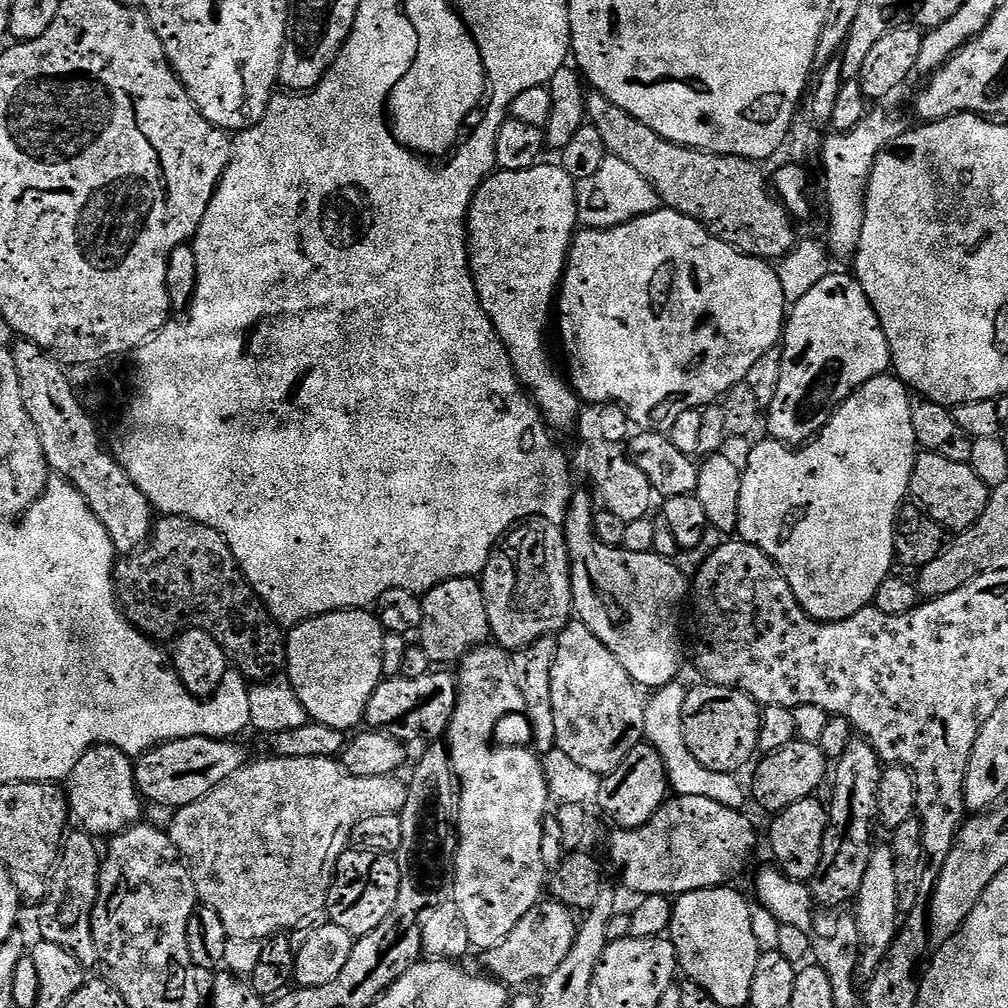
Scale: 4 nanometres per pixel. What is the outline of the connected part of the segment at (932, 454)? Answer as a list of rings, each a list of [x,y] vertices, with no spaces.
[[[924,450],[917,455],[916,465],[912,471],[912,487],[911,495],[914,497],[931,515],[939,518],[945,525],[964,524],[960,526],[971,526],[975,524],[976,519],[986,510],[988,505],[988,497],[990,495],[990,487],[977,474],[971,463],[960,460],[951,460],[951,455],[945,454],[943,451]]]

